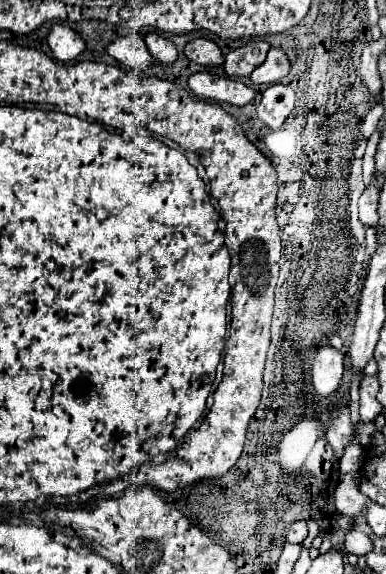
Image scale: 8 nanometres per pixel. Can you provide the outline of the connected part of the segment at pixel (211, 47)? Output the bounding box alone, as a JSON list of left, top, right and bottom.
[185,38,223,66]

